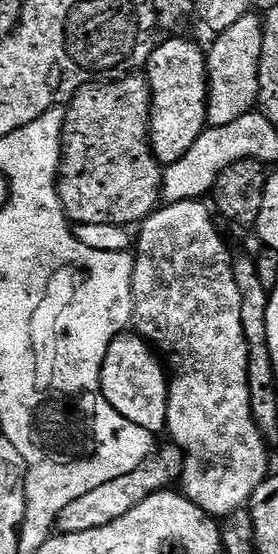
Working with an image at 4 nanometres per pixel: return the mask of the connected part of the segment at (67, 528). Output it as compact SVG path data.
M174 444L166 445L160 445L154 455L137 468L133 468L133 472L125 472L125 476L117 476L117 480L108 480L98 488L93 488L93 492L85 492L85 496L73 500L73 504L61 508L59 517L55 519L55 530L61 534L76 534L89 532L93 528L105 528L105 524L121 520L125 512L133 512L133 508L141 504L141 500L149 500L149 496L174 487L183 468L183 451Z

